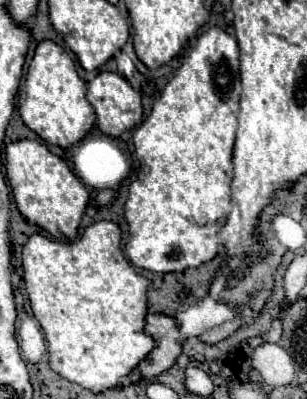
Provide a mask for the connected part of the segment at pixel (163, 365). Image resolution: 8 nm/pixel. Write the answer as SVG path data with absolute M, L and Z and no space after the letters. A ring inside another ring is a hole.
M148 314L144 332L154 338L156 346L146 356L146 360L142 360L132 370L132 374L146 380L146 382L150 382L152 378L156 378L158 374L162 374L164 370L168 370L174 364L174 360L182 352L182 346L178 344L178 336L180 336L178 322L172 316Z

